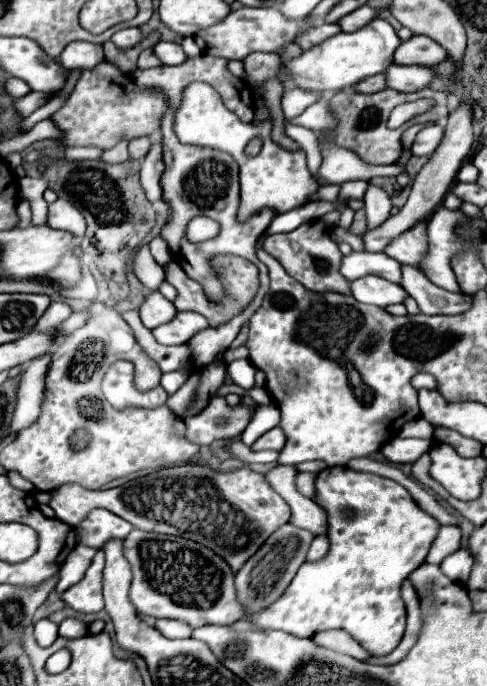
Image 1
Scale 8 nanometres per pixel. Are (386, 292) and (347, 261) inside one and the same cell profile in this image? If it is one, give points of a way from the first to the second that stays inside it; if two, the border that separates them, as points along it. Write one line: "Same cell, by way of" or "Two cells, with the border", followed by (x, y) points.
Two cells, with the border (349, 283), (353, 282), (354, 280), (357, 280), (358, 278), (363, 278), (364, 276), (369, 275), (382, 277), (396, 284), (400, 283)

